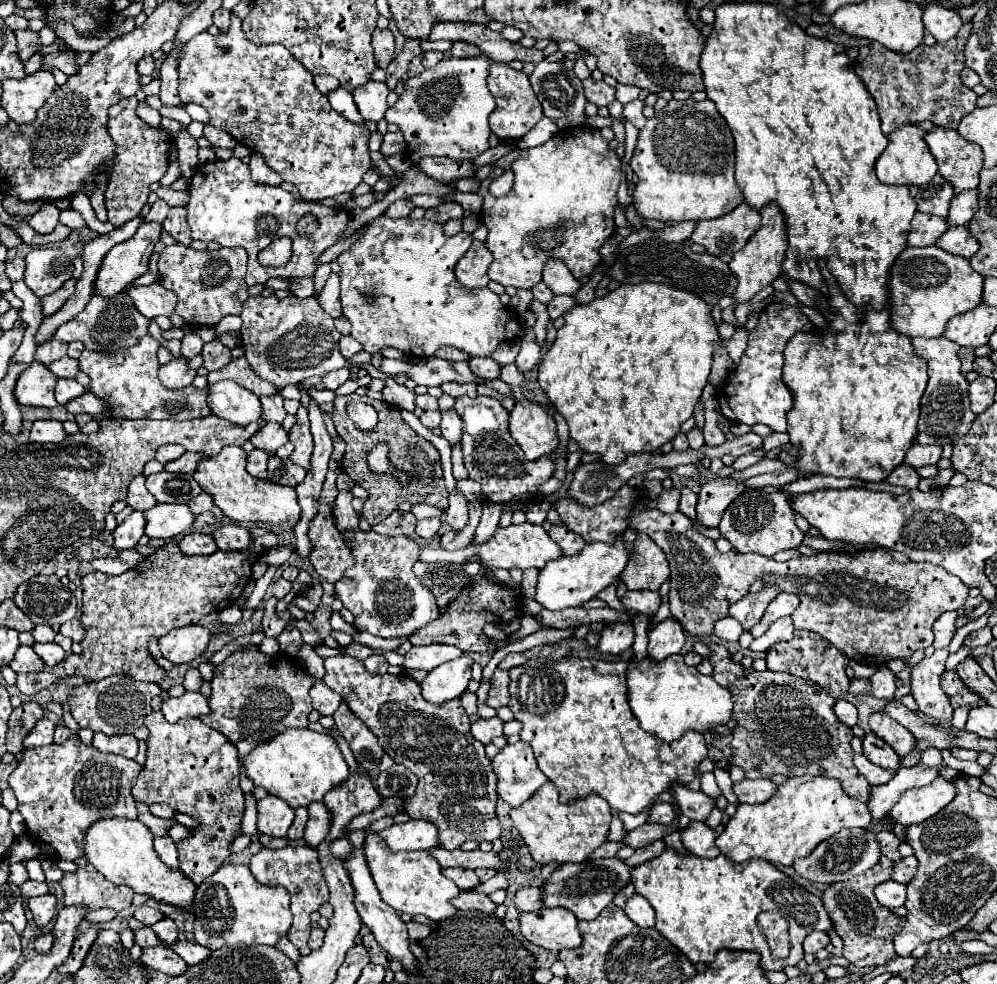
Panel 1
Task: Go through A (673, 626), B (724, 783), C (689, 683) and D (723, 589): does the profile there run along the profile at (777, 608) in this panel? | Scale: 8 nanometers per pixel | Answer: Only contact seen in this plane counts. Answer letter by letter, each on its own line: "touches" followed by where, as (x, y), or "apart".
A: apart
B: apart
C: apart
D: touches (795, 595)

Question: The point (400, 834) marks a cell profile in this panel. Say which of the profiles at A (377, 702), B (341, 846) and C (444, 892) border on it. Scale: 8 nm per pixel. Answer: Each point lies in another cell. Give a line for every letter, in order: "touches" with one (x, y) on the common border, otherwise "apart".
A: touches (432, 824)
B: apart
C: touches (398, 850)

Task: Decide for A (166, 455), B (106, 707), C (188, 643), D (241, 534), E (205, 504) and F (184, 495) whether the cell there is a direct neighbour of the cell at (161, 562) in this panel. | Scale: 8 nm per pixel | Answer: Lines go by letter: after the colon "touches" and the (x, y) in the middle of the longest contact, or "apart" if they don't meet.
A: apart
B: touches (124, 674)
C: touches (177, 628)
D: touches (240, 549)
E: apart
F: apart

